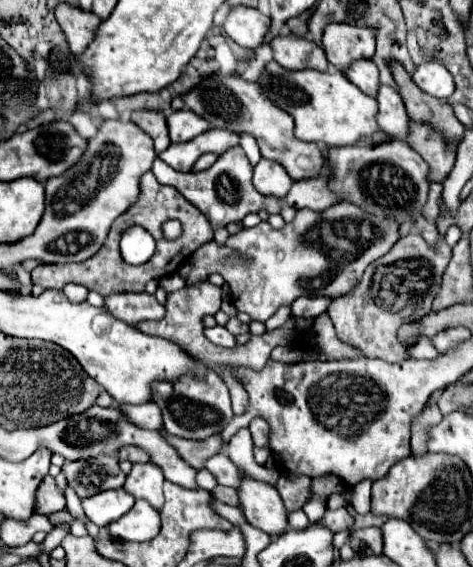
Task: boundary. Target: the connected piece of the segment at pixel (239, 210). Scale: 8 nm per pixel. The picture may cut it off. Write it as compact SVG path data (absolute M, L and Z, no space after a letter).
M240 146L230 148L228 152L224 152L208 170L204 172L190 172L190 174L182 174L178 170L174 170L172 166L166 166L166 162L162 162L160 158L156 158L152 172L156 176L156 180L160 184L166 186L174 186L186 200L190 200L200 212L204 212L204 216L210 220L212 230L224 228L230 222L240 222L244 220L246 214L250 212L260 212L266 210L268 214L276 214L280 212L280 204L278 198L272 196L262 196L254 186L252 186L252 164L248 162L244 150Z

